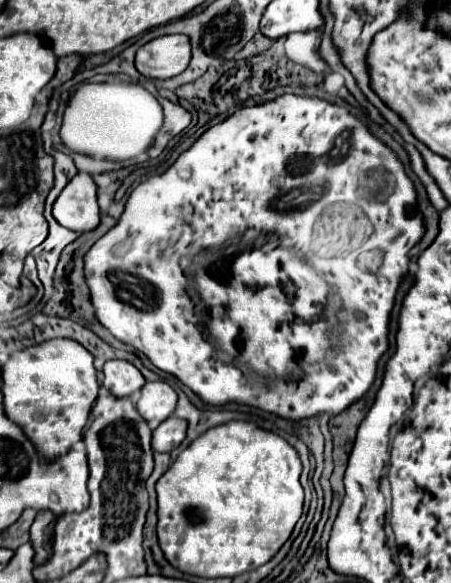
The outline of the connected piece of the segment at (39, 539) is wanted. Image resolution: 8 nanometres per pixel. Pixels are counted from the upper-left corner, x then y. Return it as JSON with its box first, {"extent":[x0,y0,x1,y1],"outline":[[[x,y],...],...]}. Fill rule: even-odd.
{"extent":[29,510,57,566],"outline":[[[47,510],[37,512],[37,518],[31,526],[31,540],[29,540],[33,544],[33,550],[35,550],[33,566],[41,566],[51,558],[51,554],[53,554],[51,540],[53,540],[55,522],[57,522],[57,516],[51,510],[49,512]]]}

